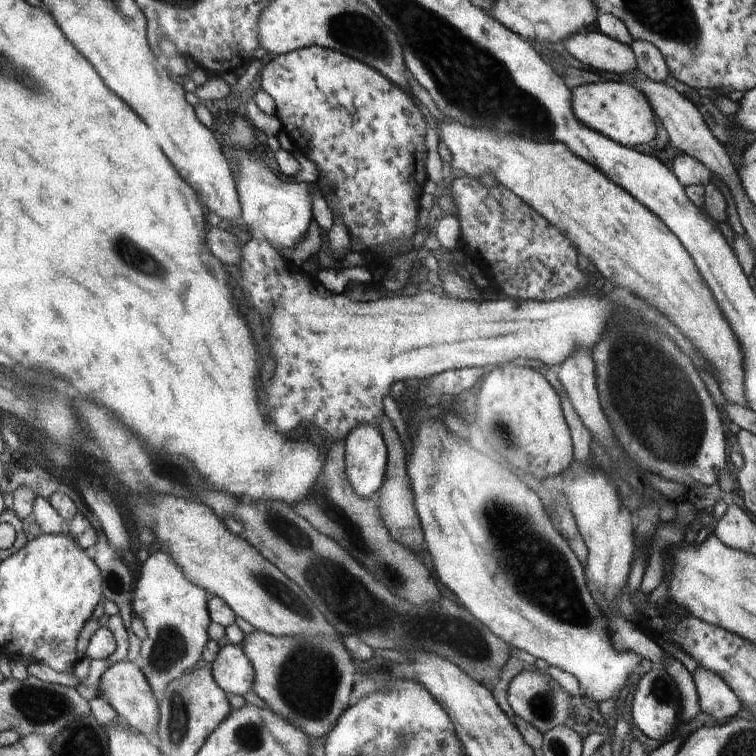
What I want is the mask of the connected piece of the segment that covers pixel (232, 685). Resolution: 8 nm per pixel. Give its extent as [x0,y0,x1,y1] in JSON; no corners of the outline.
[211,641,256,696]

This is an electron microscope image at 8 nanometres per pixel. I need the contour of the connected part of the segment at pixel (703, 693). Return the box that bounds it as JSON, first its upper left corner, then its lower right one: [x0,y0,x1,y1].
[691,665,742,720]

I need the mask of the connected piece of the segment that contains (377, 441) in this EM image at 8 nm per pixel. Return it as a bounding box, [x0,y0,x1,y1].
[345,424,386,498]

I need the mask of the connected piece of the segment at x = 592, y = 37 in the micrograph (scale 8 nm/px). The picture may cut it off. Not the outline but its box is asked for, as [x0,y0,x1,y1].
[562,31,638,74]

